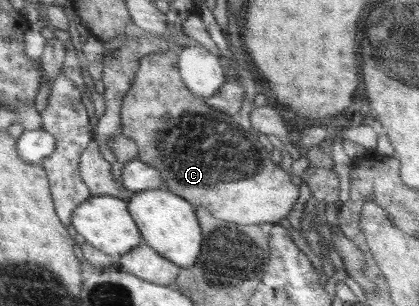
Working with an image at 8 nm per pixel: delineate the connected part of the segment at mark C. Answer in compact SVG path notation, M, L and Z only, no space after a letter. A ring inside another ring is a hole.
M171 46L167 52L153 53L141 59L129 91L123 96L120 113L122 135L137 144L136 158L153 166L160 173L160 187L171 189L171 192L184 197L195 207L204 207L217 219L241 225L257 225L257 222L266 225L284 223L299 197L299 182L296 177L290 170L281 170L281 163L275 164L272 159L268 167L261 169L261 161L265 161L267 153L263 144L249 131L242 130L238 118L211 107L204 98L195 96L187 89L177 70L179 53L181 48Z

